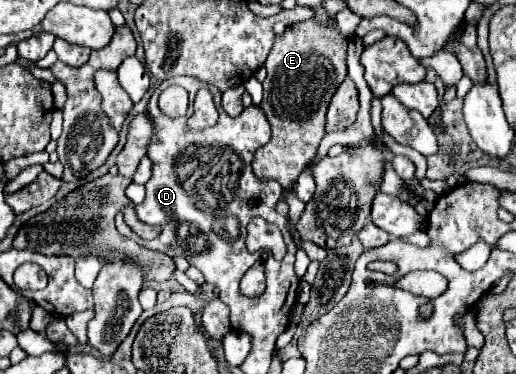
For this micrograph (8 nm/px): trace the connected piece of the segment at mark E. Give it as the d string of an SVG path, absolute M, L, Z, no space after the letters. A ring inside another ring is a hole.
M312 19L294 23L282 35L276 37L274 47L264 63L264 67L268 69L268 75L264 79L264 101L260 103L260 109L266 113L266 119L272 127L272 137L268 145L258 149L254 155L252 169L258 179L276 179L282 185L282 189L292 189L298 175L316 157L318 145L326 133L324 127L326 127L326 111L328 111L330 99L346 77L346 45L348 45L348 39L342 37L336 29L322 27L314 23Z

